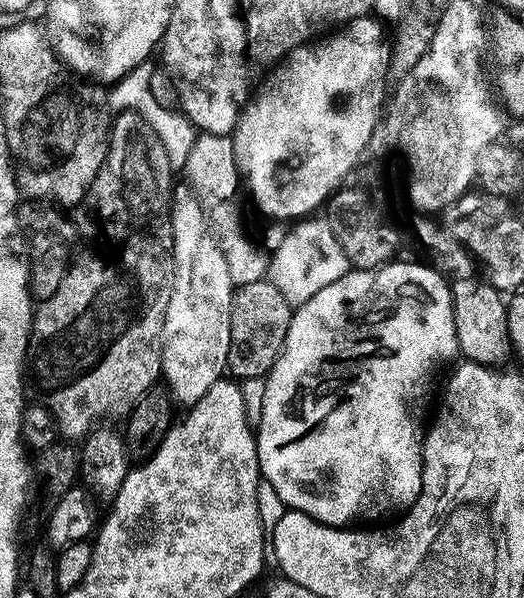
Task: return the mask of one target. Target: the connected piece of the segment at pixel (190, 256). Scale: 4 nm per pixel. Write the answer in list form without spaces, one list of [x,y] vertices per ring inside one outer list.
[[[179,188],[172,201],[174,215],[174,260],[172,280],[168,286],[166,299],[166,318],[162,324],[160,338],[160,360],[164,385],[182,404],[182,407],[195,405],[210,388],[223,380],[227,372],[226,360],[230,345],[230,308],[234,303],[236,286],[229,277],[228,263],[218,245],[218,238],[197,196],[189,188]]]

